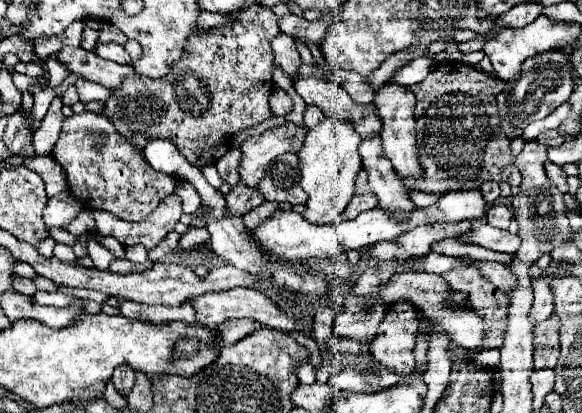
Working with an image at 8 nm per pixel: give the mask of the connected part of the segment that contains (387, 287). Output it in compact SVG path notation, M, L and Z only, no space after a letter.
M402 272L402 274L392 274L382 286L380 286L380 298L388 302L398 302L398 300L410 300L416 304L418 310L422 310L424 316L428 316L440 330L444 330L450 340L456 346L462 346L466 350L474 350L478 342L482 342L482 330L484 330L484 320L470 308L460 308L452 310L444 304L444 300L450 296L450 286L446 280L442 280L440 274L428 274L428 272Z

